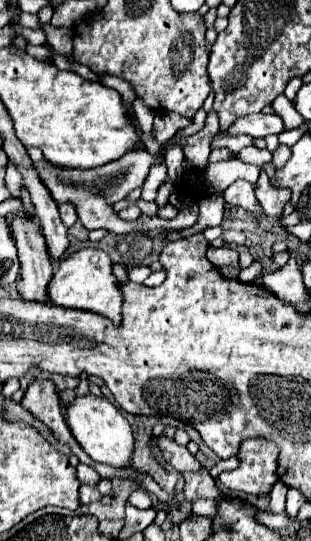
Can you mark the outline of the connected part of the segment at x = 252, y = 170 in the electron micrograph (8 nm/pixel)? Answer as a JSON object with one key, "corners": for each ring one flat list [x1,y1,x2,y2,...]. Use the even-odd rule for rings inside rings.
{"corners":[[229,159,229,161,209,163,205,169,205,181,207,181,209,189,225,191,239,177,243,177,247,181,257,181,259,173,261,173,261,167,257,167,257,165,247,165,239,159]]}

